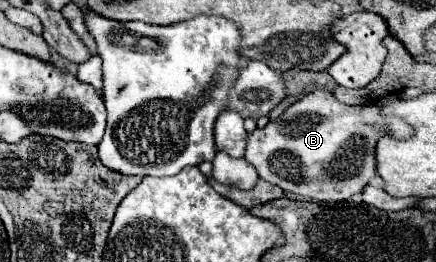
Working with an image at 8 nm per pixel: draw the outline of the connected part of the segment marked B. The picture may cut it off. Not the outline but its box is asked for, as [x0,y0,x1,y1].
[244,90,414,202]

